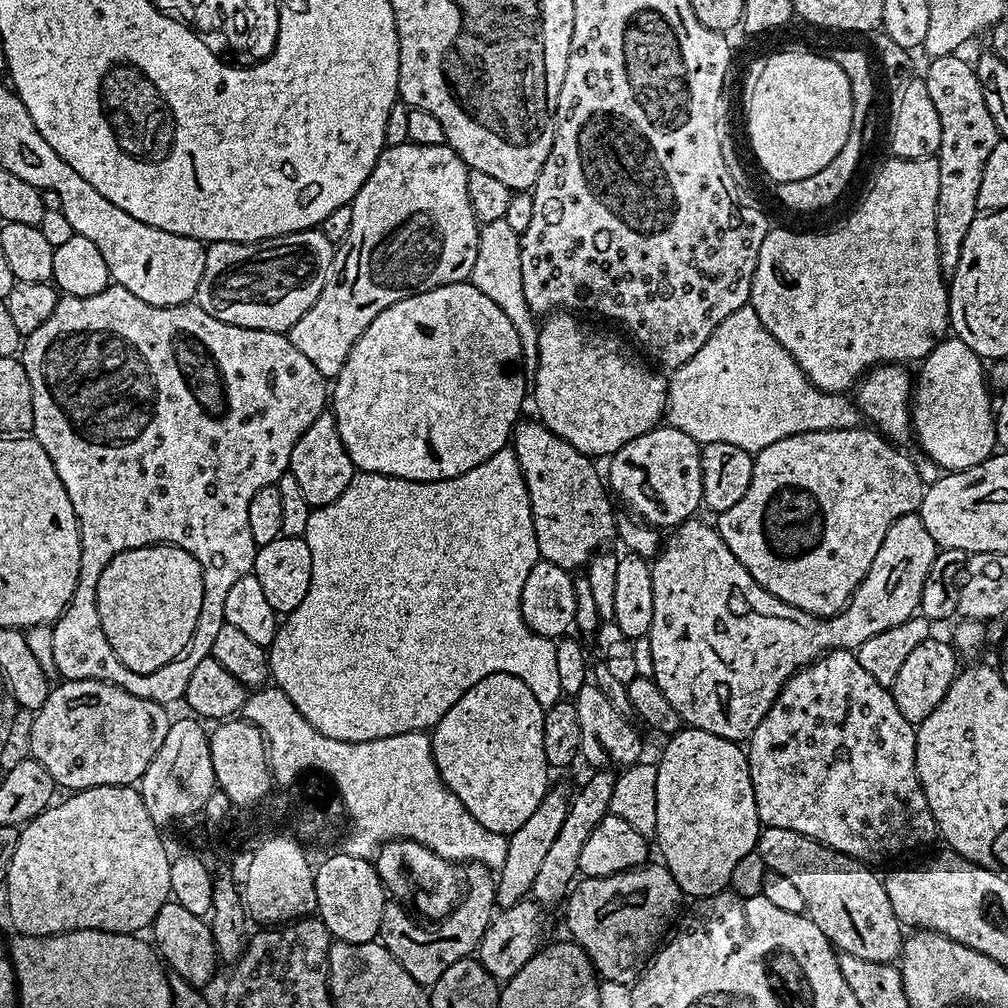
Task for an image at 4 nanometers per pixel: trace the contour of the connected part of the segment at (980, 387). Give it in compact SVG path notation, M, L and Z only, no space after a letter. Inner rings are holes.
M952 334L943 340L939 340L934 346L934 350L930 350L930 354L919 361L918 368L920 368L920 373L917 371L914 376L911 405L912 431L914 433L914 440L920 443L919 451L927 456L929 460L936 463L945 473L961 472L970 466L978 466L984 460L991 458L998 448L996 442L996 418L994 415L994 400L988 397L988 388L990 389L990 384L986 379L986 364L982 357L974 350L970 350L970 346L966 346L966 342L962 342L956 335Z

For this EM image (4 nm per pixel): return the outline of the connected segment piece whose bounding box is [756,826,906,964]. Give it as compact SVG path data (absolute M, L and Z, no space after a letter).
M761 827L760 837L756 839L756 852L767 871L790 878L790 883L802 894L806 915L841 953L866 958L866 962L890 964L899 961L904 950L906 932L894 914L894 906L890 906L890 898L886 898L883 879L879 875L876 877L869 865L785 828Z

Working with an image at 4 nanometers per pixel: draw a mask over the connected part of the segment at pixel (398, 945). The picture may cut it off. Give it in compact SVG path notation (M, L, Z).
M469 863L465 868L468 869L463 869L462 872L462 895L449 916L442 920L424 923L413 918L409 909L405 908L403 904L399 902L385 903L378 937L379 943L383 944L386 950L390 950L390 954L394 954L394 958L398 958L398 962L404 967L406 974L410 974L410 978L414 978L414 982L425 986L434 985L438 982L438 978L442 978L442 974L446 974L446 970L450 966L454 966L454 962L469 959L479 949L482 934L486 934L486 926L492 921L494 909L497 907L497 877L494 875L493 869L488 868L485 864L474 863Z

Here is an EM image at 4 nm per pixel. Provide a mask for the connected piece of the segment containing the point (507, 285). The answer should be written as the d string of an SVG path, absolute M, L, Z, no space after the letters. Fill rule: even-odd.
M506 221L486 222L480 225L480 237L478 238L478 254L474 258L470 283L506 318L510 318L510 326L514 326L514 334L518 334L520 343L520 363L525 385L535 385L538 374L538 338L540 330L537 317L526 306L526 294L522 291L522 258L520 254L520 233L514 231Z

